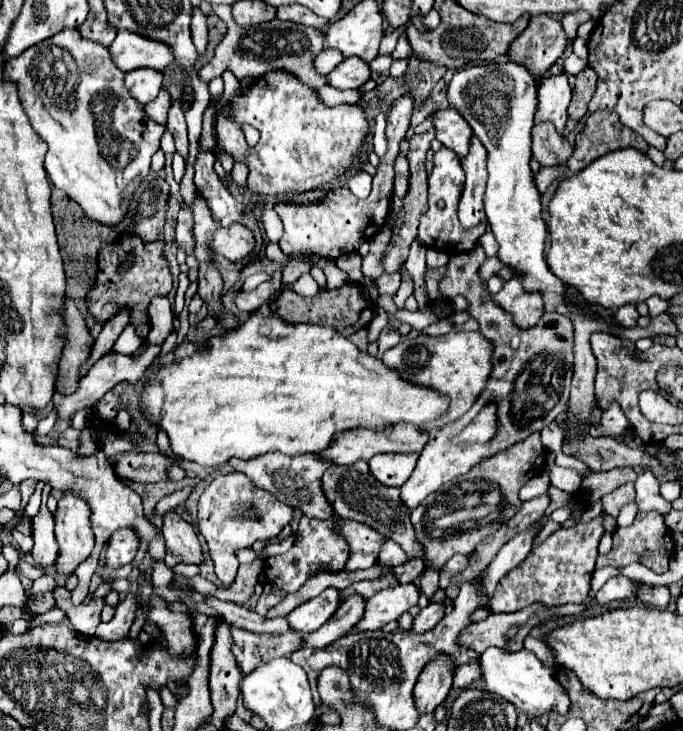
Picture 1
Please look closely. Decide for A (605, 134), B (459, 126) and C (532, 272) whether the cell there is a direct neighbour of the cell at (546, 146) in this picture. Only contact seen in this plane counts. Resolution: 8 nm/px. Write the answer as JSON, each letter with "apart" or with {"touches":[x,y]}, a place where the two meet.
{"A":{"touches":[571,155]},"B":"apart","C":{"touches":[531,140]}}

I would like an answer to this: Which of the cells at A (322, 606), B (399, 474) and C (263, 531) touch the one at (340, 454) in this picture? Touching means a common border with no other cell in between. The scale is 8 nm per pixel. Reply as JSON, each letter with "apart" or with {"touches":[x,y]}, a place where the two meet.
{"A":"apart","B":{"touches":[393,452]},"C":"apart"}

